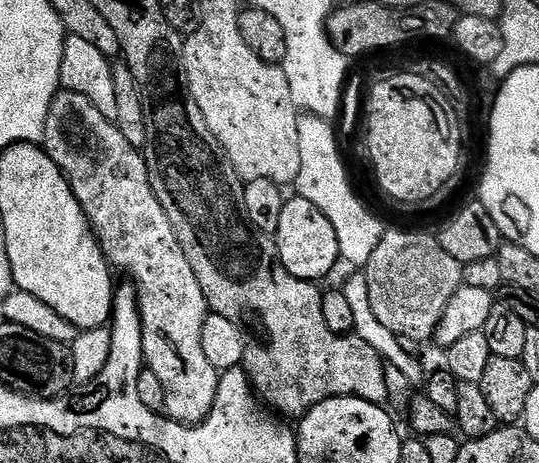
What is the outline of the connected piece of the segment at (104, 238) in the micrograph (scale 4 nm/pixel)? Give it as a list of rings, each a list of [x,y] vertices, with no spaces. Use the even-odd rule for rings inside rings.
[[[66,91],[56,93],[49,107],[41,145],[65,175],[77,203],[81,203],[108,266],[115,271],[127,269],[128,275],[132,277],[128,278],[133,282],[139,296],[143,360],[146,368],[151,369],[157,379],[161,379],[161,387],[165,387],[166,416],[183,425],[199,425],[215,406],[221,376],[220,370],[209,363],[203,346],[203,328],[209,316],[207,300],[201,291],[201,283],[197,283],[197,275],[193,275],[193,267],[189,267],[189,259],[185,259],[185,251],[177,239],[177,231],[173,231],[173,223],[169,223],[165,207],[161,207],[149,183],[147,164],[142,152],[134,149],[129,139],[121,135],[115,122],[105,119],[105,115],[101,115],[101,111],[97,111],[97,107],[93,107],[93,103],[85,99],[85,95]]]

